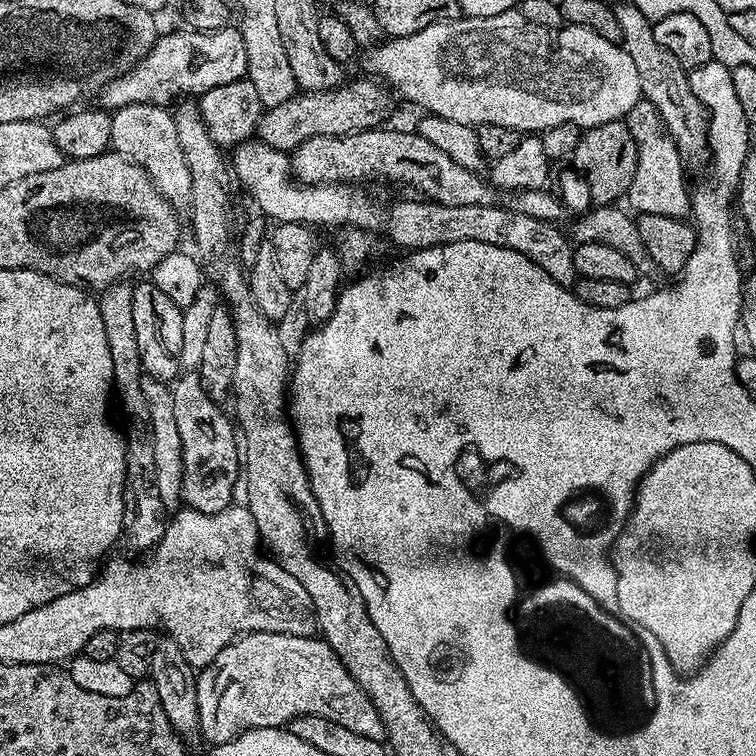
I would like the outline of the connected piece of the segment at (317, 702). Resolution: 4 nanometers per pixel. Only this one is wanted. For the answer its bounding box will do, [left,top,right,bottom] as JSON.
[196,632,384,745]

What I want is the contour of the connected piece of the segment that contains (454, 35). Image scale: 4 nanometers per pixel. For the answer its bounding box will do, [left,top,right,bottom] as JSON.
[364,10,642,134]

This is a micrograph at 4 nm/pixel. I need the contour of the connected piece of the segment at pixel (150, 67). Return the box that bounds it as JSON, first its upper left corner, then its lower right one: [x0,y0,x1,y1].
[102,26,247,110]

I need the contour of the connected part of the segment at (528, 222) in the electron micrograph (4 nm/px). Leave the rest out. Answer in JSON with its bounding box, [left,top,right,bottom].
[230,138,578,288]

